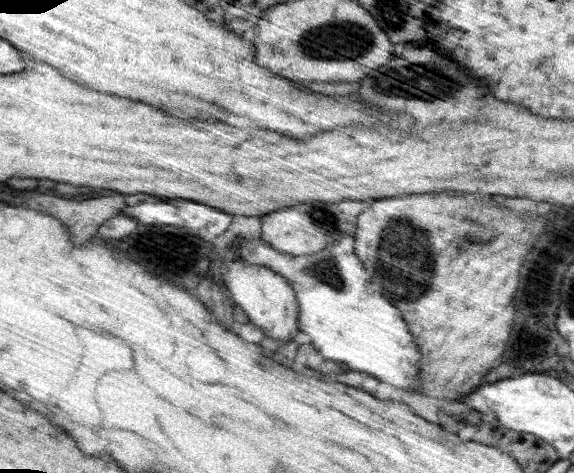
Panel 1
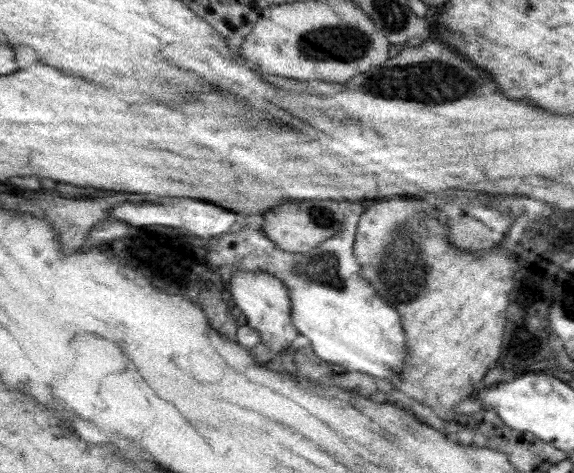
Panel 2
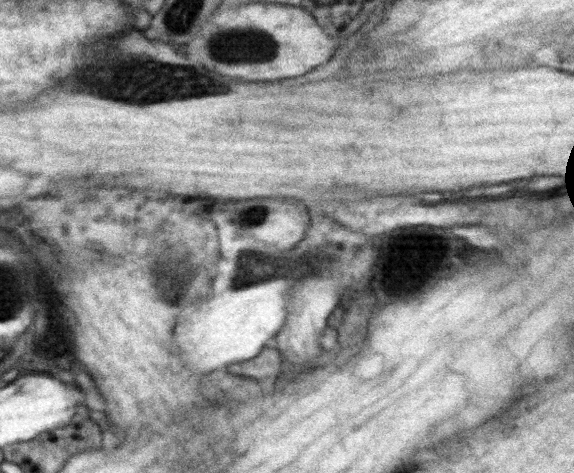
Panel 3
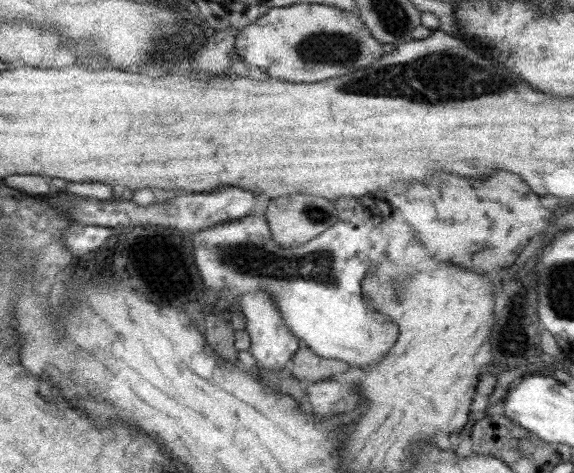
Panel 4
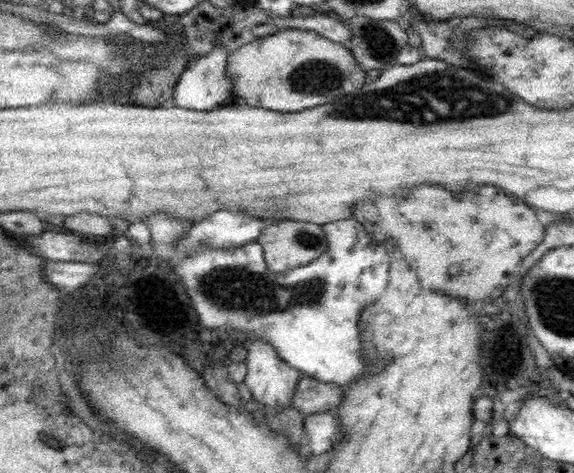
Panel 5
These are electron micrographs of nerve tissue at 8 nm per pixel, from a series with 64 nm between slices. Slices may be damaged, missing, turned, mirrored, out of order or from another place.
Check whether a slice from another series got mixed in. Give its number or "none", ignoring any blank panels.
none

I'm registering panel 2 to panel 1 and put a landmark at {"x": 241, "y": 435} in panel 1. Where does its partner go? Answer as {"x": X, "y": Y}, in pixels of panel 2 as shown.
{"x": 241, "y": 435}

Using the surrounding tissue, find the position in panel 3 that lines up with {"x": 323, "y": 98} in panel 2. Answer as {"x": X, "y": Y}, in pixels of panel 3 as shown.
{"x": 250, "y": 98}

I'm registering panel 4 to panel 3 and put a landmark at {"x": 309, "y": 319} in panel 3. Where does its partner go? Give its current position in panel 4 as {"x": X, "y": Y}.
{"x": 264, "y": 319}

